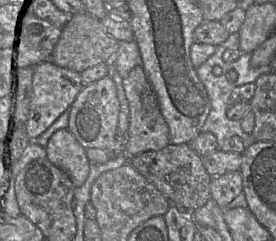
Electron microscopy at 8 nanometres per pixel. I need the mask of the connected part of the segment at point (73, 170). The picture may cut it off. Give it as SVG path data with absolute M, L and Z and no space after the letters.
M68 129L53 134L46 146L49 161L64 171L77 188L82 186L90 172L90 161L85 149Z

